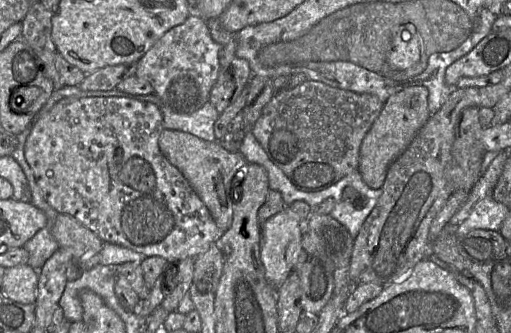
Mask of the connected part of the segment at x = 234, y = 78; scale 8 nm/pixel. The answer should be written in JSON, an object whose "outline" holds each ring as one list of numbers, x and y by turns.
{"outline":[[219,18,206,23,212,39,221,46,218,77,209,95,209,103,221,114,247,88,252,72,248,62,235,54,236,34,225,30]]}

